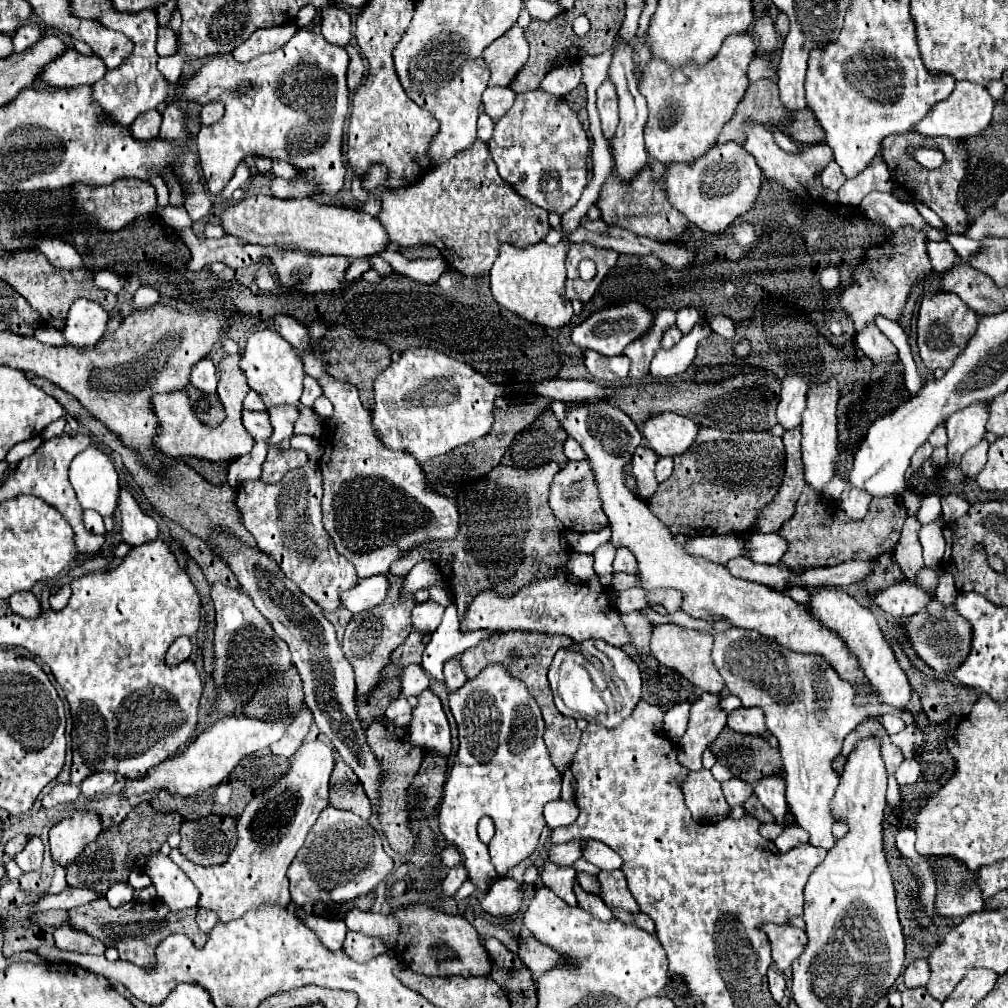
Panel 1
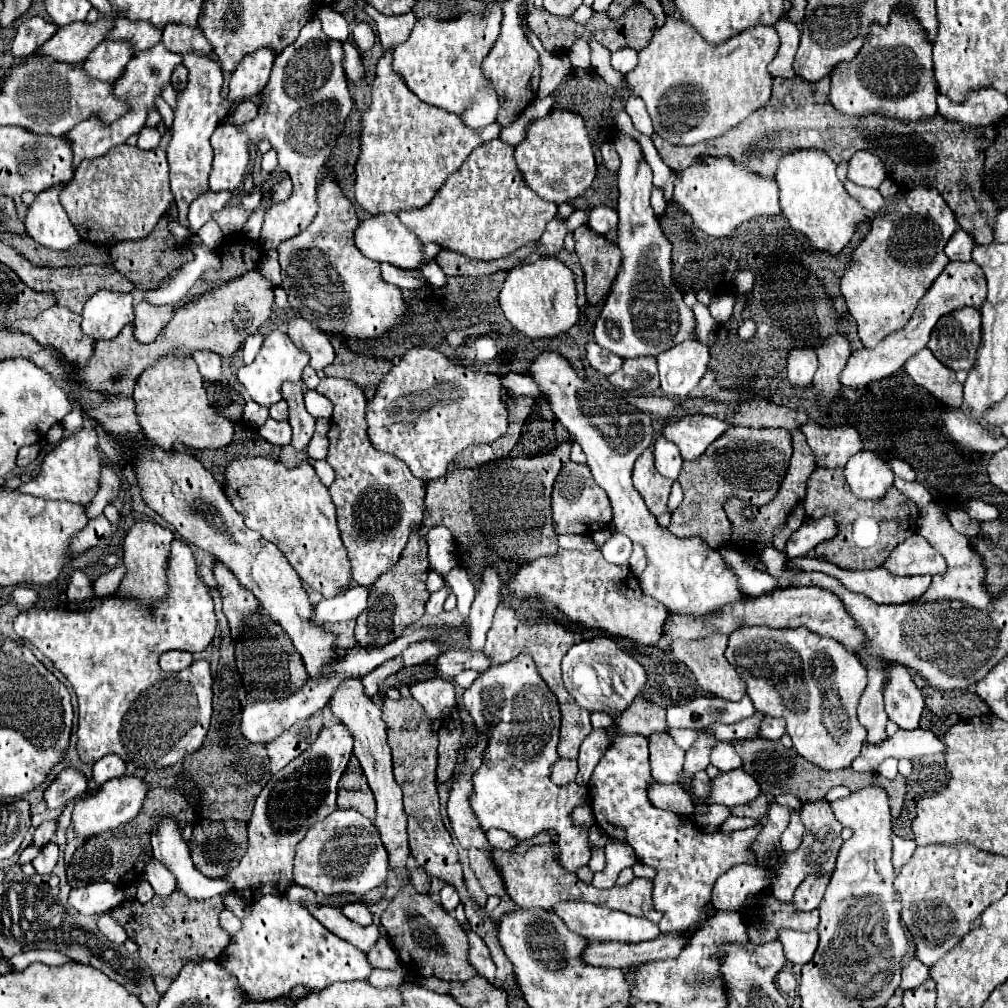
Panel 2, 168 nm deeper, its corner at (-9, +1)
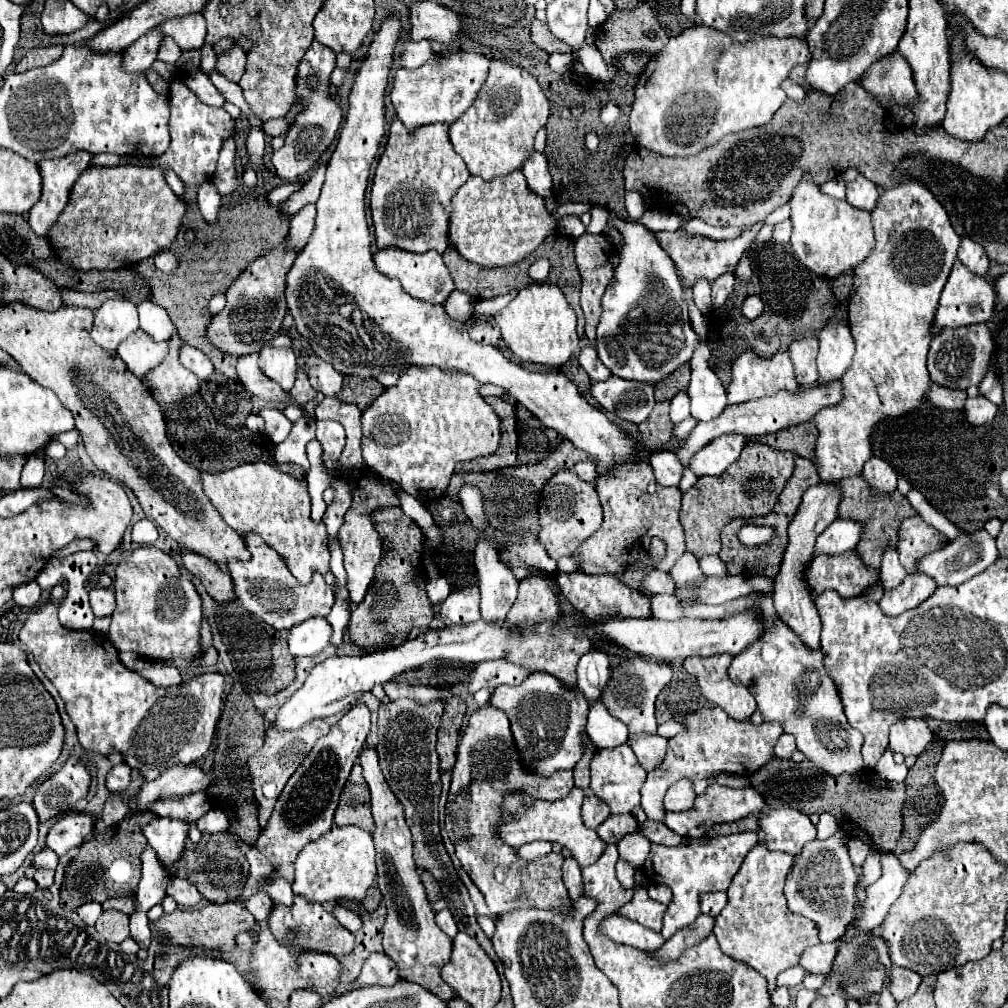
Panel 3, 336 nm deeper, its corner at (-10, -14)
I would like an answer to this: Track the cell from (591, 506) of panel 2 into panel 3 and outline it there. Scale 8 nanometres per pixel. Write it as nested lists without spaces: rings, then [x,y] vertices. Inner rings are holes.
[[[561,470],[549,480],[547,490],[543,490],[539,518],[541,518],[539,542],[545,546],[551,558],[559,560],[561,556],[571,556],[601,526],[603,510],[593,484],[579,480],[573,470]]]

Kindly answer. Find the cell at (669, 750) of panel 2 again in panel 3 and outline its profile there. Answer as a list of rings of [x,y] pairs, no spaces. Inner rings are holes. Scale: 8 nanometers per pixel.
[[[631,736],[629,746],[633,748],[633,752],[637,754],[641,766],[651,772],[655,768],[659,768],[667,756],[667,748],[669,748],[669,740],[663,736]]]

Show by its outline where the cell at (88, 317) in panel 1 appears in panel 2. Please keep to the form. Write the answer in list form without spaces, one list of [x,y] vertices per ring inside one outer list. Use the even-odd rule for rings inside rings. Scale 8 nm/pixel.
[[[98,291],[82,311],[82,329],[94,339],[114,339],[126,325],[134,323],[134,305],[130,293]]]

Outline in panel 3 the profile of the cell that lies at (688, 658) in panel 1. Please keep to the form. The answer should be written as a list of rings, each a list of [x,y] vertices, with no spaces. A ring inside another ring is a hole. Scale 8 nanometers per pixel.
[[[715,654],[709,658],[693,656],[683,660],[683,668],[697,678],[701,694],[709,702],[721,706],[733,720],[749,720],[755,712],[755,698],[747,688],[741,688],[729,680],[727,668],[731,660],[733,656],[727,654]]]

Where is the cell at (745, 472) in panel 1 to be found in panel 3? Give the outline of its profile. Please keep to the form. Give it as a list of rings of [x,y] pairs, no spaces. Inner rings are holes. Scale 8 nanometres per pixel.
[[[749,442],[739,460],[733,462],[721,476],[701,476],[695,486],[683,496],[681,506],[681,526],[685,528],[685,546],[697,558],[719,554],[721,540],[719,534],[723,526],[733,518],[755,518],[765,516],[777,504],[777,498],[793,474],[793,452],[775,450],[767,444]]]

